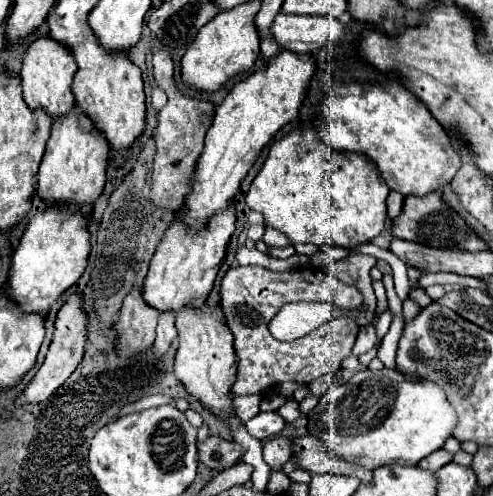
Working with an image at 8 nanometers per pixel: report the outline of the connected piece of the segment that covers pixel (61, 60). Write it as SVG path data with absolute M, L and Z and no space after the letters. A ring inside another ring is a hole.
M44 34L38 36L24 52L22 60L22 90L24 90L24 100L28 102L30 108L42 106L50 116L60 116L68 112L74 104L74 94L72 94L72 80L76 74L76 60L72 52L66 48L66 44L60 44L52 36Z

